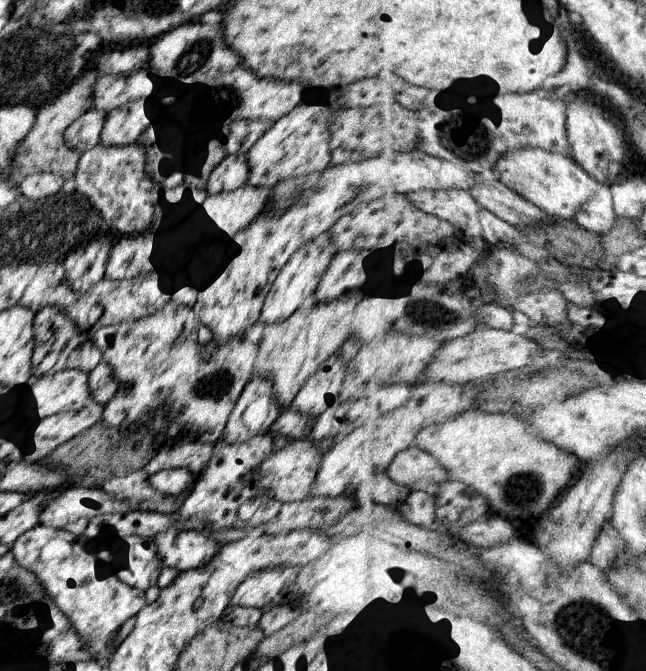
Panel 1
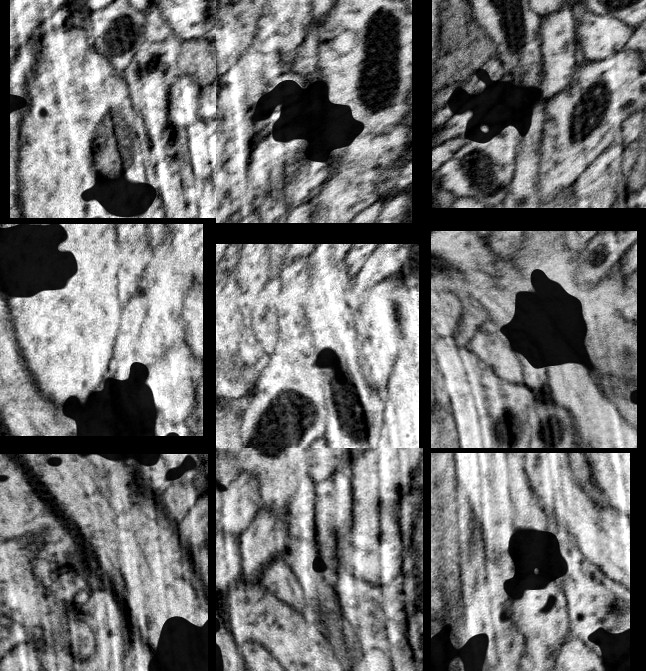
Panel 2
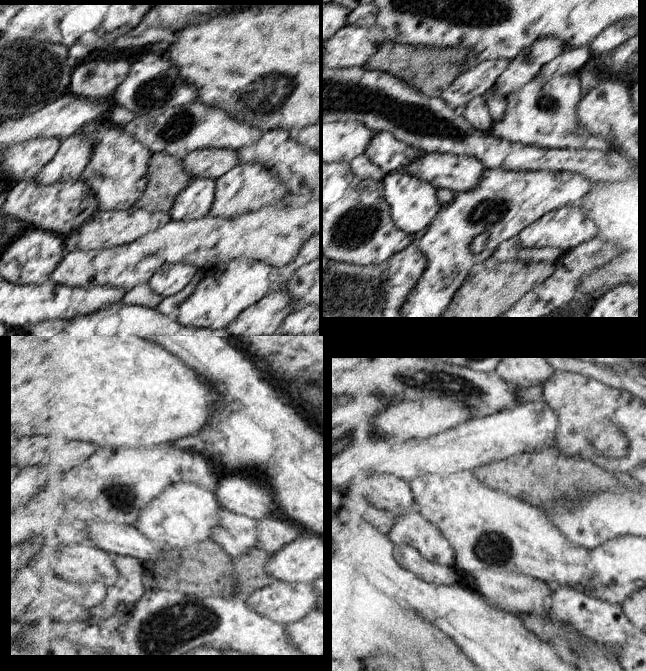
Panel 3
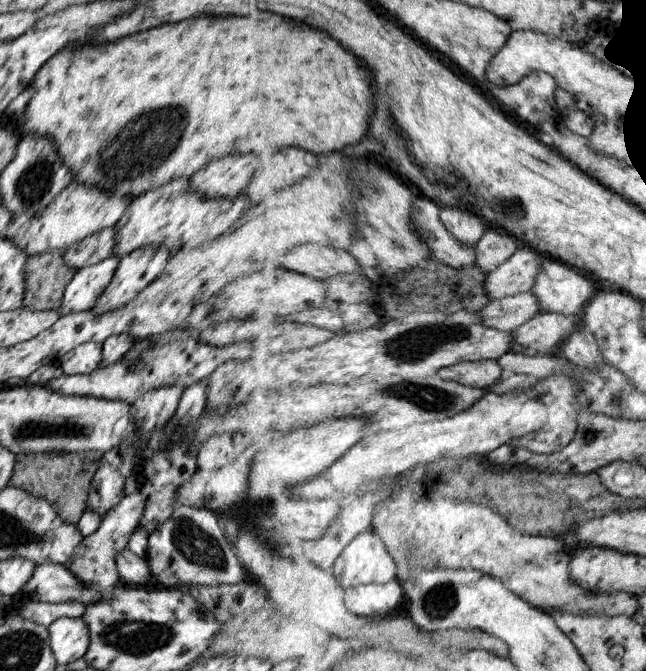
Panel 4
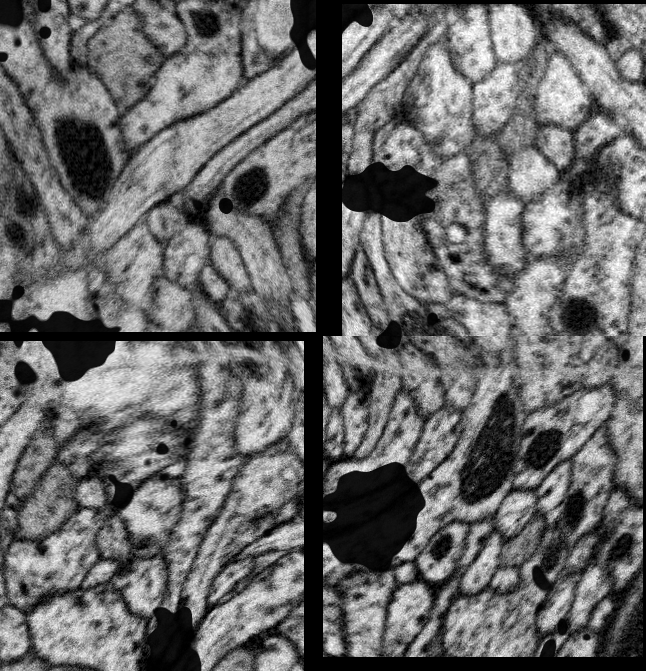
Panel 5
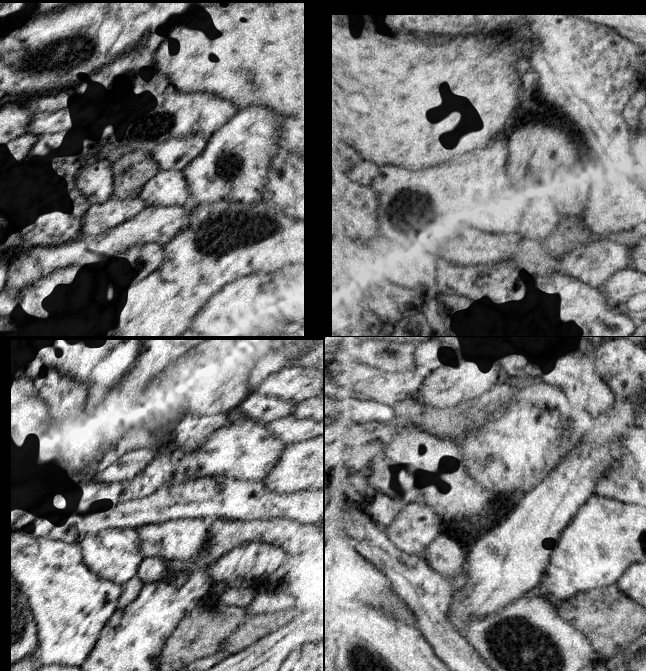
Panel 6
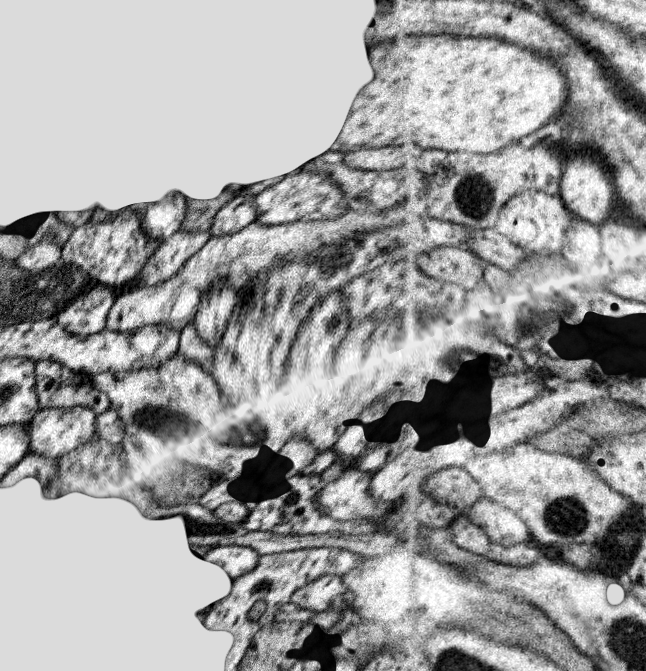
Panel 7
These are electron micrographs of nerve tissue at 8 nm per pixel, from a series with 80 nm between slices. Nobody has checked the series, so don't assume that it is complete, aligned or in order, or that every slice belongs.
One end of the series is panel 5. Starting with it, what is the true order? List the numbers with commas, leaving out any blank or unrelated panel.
5, 6, 1, 7, 3, 2, 4

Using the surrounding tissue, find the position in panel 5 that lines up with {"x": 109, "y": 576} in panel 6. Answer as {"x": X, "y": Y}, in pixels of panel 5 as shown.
{"x": 115, "y": 595}

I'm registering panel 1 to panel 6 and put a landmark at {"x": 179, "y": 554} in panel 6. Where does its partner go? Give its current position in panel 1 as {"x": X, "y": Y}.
{"x": 200, "y": 569}

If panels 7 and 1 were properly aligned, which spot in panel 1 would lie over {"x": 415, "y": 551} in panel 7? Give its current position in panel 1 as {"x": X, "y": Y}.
{"x": 370, "y": 531}

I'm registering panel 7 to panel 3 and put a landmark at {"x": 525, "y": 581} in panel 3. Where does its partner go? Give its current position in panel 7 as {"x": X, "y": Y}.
{"x": 608, "y": 547}

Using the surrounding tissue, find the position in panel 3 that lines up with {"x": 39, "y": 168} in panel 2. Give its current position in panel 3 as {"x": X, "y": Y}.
{"x": 290, "y": 19}

